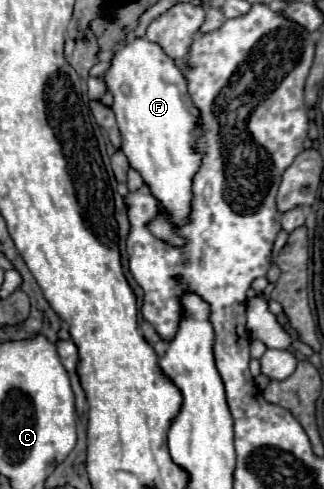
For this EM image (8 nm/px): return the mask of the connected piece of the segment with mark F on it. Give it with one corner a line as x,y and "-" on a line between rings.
136,37
120,47
114,49
112,63
104,73
102,81
106,83
108,91
114,95
114,113
122,133
122,151
128,157
130,165
140,171
144,183
150,187
152,195
160,201
160,205
172,215
176,225
184,225
190,213
190,197
192,197
192,177
200,167
200,155
194,151
194,141
198,135
200,111
192,105
192,99
186,89
186,79
182,71
174,65
174,61
162,51
160,45

